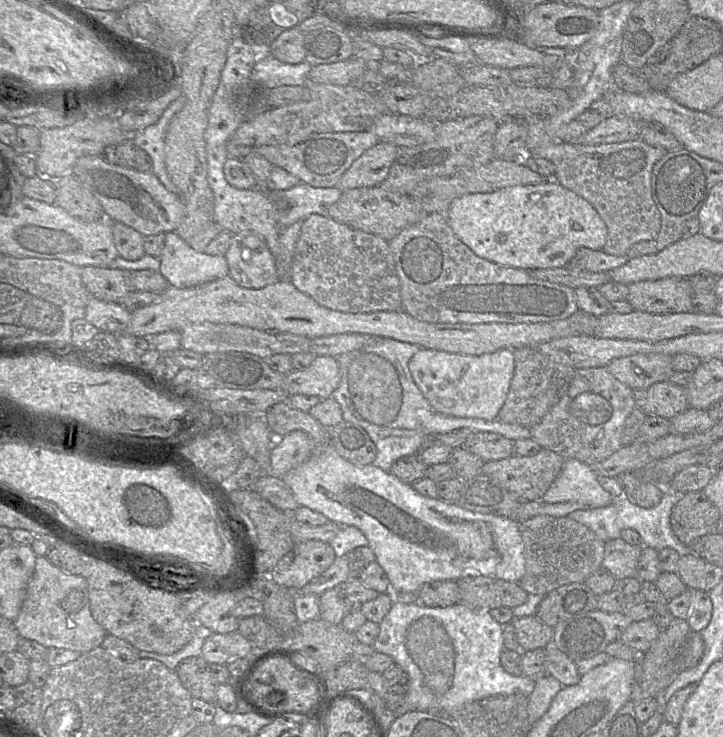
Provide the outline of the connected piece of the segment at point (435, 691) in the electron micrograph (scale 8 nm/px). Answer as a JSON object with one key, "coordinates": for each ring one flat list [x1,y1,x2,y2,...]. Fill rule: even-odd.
{"coordinates":[[394,601,388,614,379,624,380,632,373,644,375,652,380,652,391,656,395,664,400,666,409,676,409,688,405,694,409,711,436,711,436,710,451,710,453,707,458,707,463,703,479,700,496,694,513,694,521,693,529,696,534,687,535,681,522,676,513,676,507,673,501,666,501,653,504,650,503,646,503,626,495,621,490,612,486,609,471,609,462,603,457,603,449,607,427,607,419,602,403,602]]}

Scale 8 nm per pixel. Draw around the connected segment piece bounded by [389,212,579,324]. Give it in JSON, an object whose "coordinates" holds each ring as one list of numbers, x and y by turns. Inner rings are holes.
{"coordinates":[[431,212,404,228,390,243,400,280,402,308,429,323,545,323,570,317,579,310,574,289,532,276,526,269,504,267,477,256,453,232,446,213]]}

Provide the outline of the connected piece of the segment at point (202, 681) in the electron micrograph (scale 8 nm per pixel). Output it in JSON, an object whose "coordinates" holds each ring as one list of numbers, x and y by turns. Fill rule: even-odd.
{"coordinates":[[202,656,186,658,176,673,193,698,216,703,217,683,210,672,210,664]]}

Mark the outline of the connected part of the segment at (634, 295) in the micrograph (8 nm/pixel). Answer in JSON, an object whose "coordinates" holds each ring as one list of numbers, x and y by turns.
{"coordinates":[[668,277,628,285,627,301,634,310,653,314,690,312,693,288,689,278]]}

